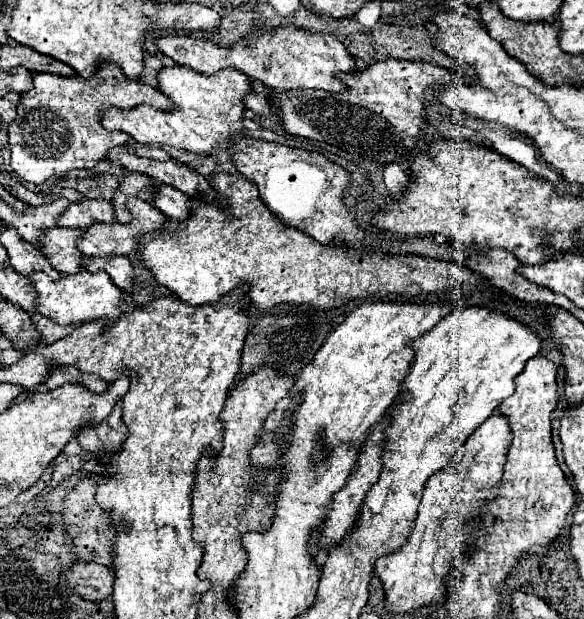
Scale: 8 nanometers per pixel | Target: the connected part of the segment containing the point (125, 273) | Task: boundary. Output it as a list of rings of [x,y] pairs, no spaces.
[[[84,257],[84,267],[90,273],[96,273],[98,269],[106,271],[110,279],[124,291],[134,289],[134,267],[126,257],[108,257],[108,259]]]

